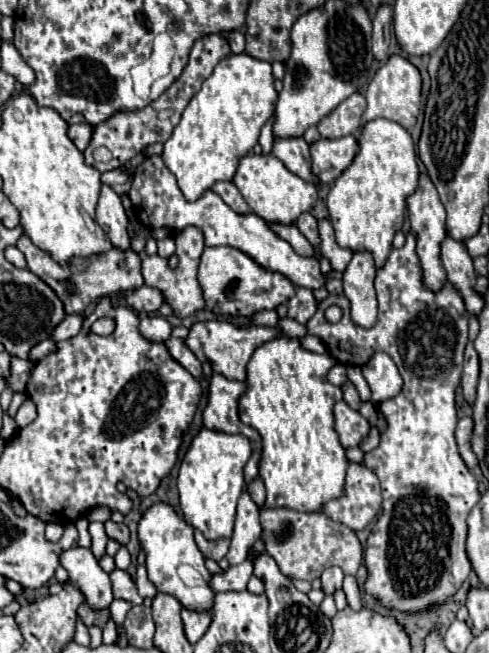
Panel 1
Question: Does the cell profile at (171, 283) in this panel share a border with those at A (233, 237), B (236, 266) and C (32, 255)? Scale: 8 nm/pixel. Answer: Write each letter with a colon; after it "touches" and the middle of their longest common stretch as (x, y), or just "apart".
A: touches (196, 227)
B: touches (198, 280)
C: touches (141, 270)

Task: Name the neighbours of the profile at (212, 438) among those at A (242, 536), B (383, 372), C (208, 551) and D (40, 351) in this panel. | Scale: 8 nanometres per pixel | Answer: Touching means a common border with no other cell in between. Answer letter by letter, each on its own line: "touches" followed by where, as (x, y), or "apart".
A: touches (235, 512)
B: apart
C: touches (206, 537)
D: apart

